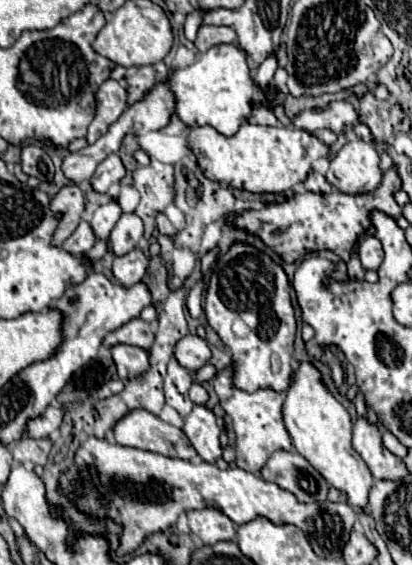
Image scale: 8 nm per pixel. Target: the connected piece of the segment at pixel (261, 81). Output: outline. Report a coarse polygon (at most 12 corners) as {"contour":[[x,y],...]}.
{"contour":[[270,55],[254,75],[254,83],[266,89],[278,69],[276,55]]}

